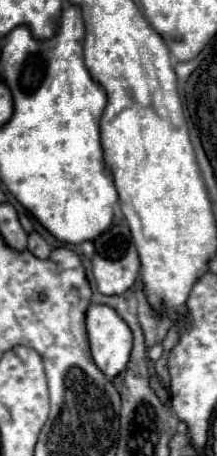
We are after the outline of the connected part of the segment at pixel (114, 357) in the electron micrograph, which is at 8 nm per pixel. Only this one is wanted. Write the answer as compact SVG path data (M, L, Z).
M90 305L86 327L94 363L108 379L114 379L126 367L132 351L130 327L108 305Z

